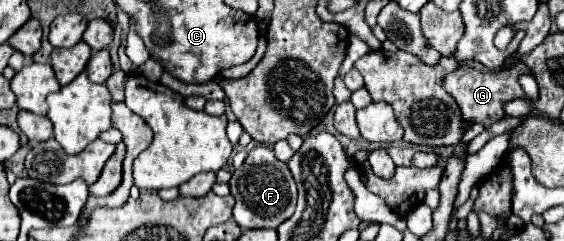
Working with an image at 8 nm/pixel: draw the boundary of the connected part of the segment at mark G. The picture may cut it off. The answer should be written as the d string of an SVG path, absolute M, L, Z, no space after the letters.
M520 61L516 65L512 65L510 69L498 69L498 71L480 71L470 65L458 65L452 73L448 73L442 79L442 87L448 95L454 97L456 105L460 107L464 123L482 123L488 129L494 121L498 121L506 115L504 103L526 97L518 83L520 75L524 75L524 73L530 73L530 69Z

